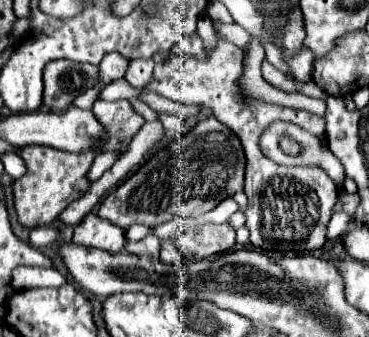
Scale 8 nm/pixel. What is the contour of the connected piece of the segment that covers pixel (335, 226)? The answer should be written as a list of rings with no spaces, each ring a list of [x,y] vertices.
[[[335,211],[333,217],[331,217],[331,223],[329,223],[329,233],[327,233],[327,239],[329,241],[335,241],[337,237],[345,235],[347,233],[347,225],[349,225],[351,217],[345,213],[345,211]]]

